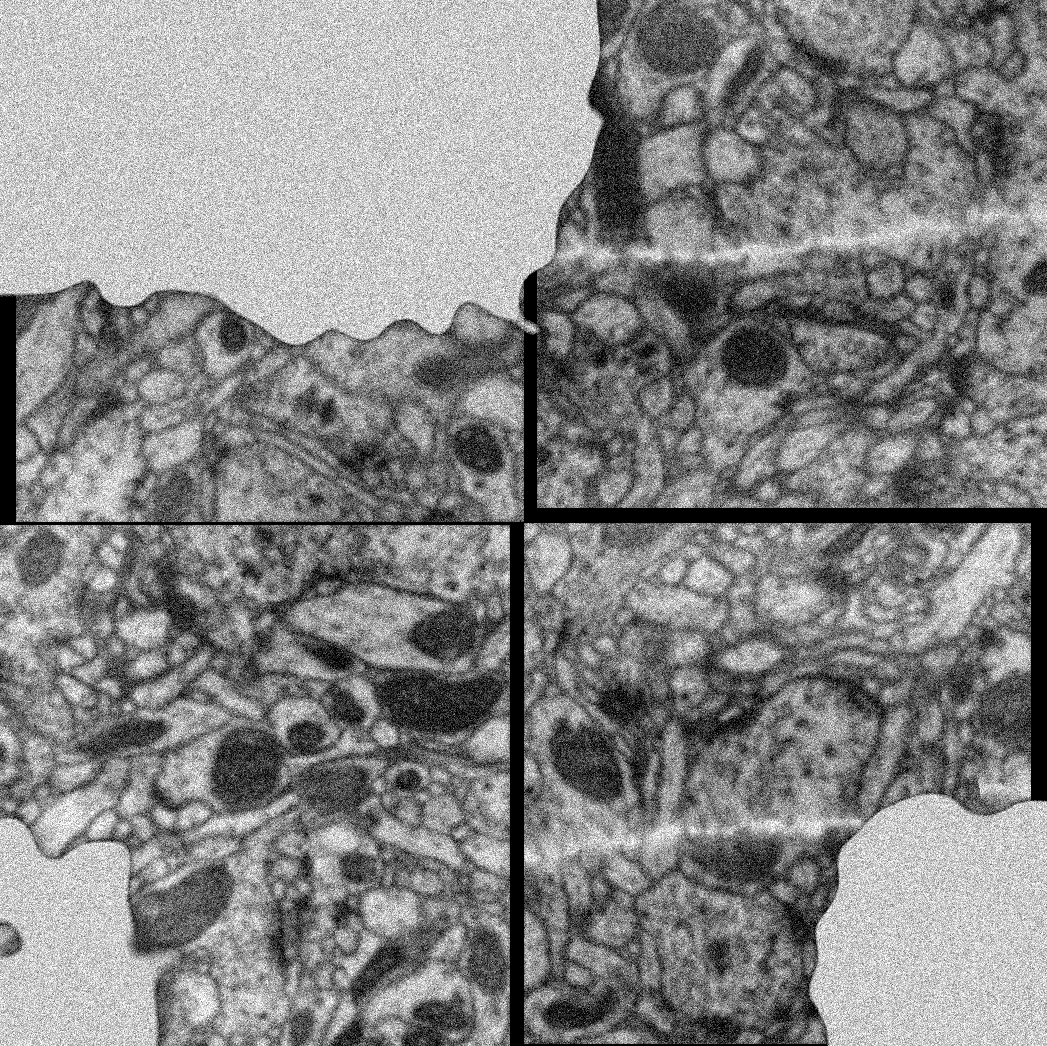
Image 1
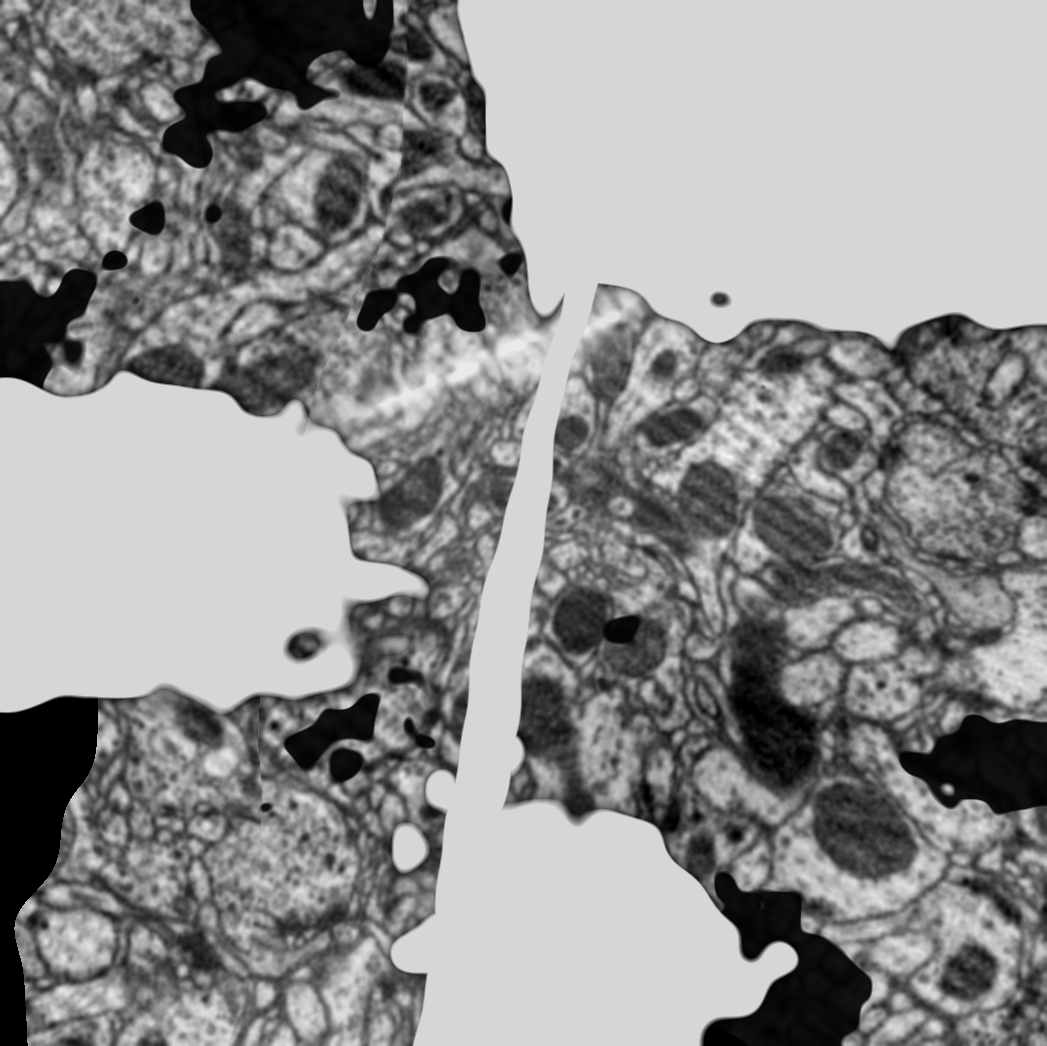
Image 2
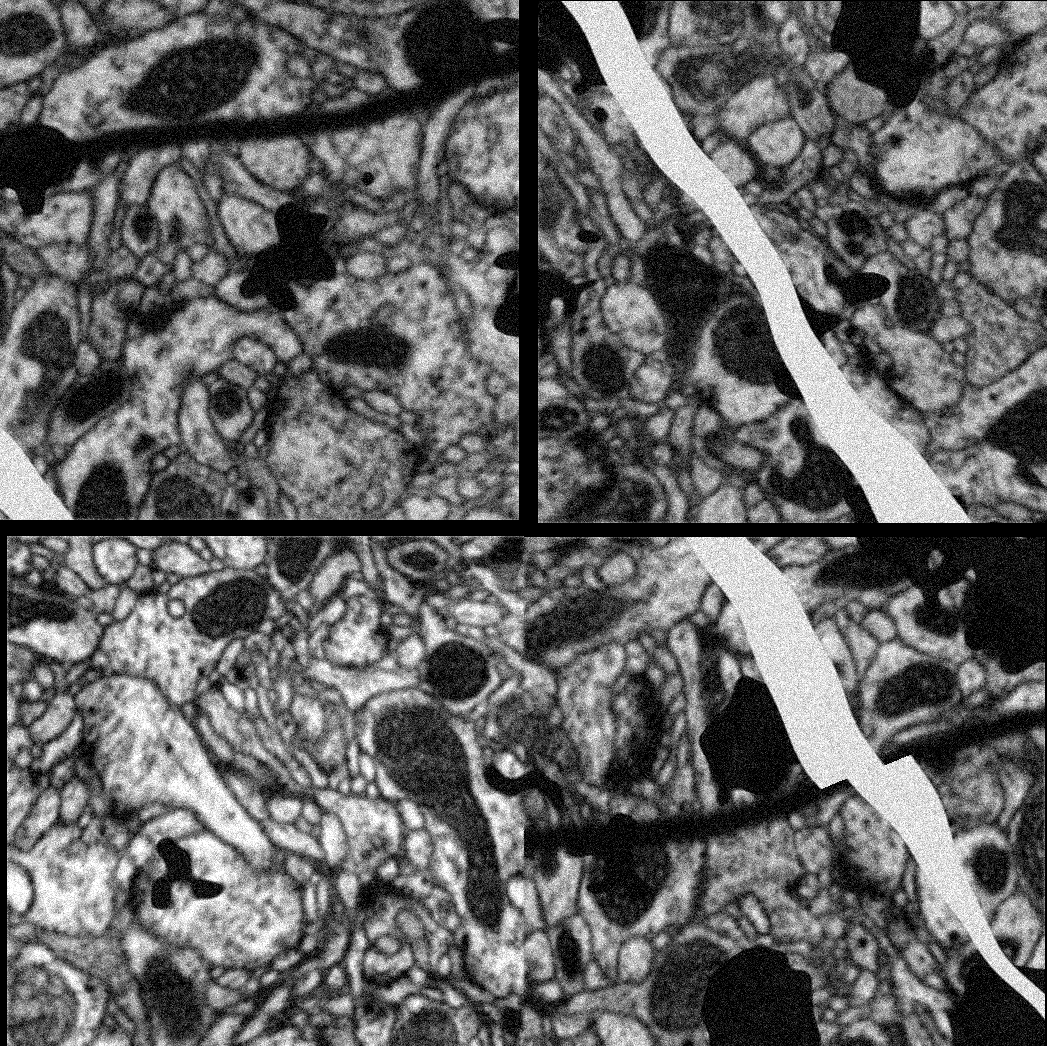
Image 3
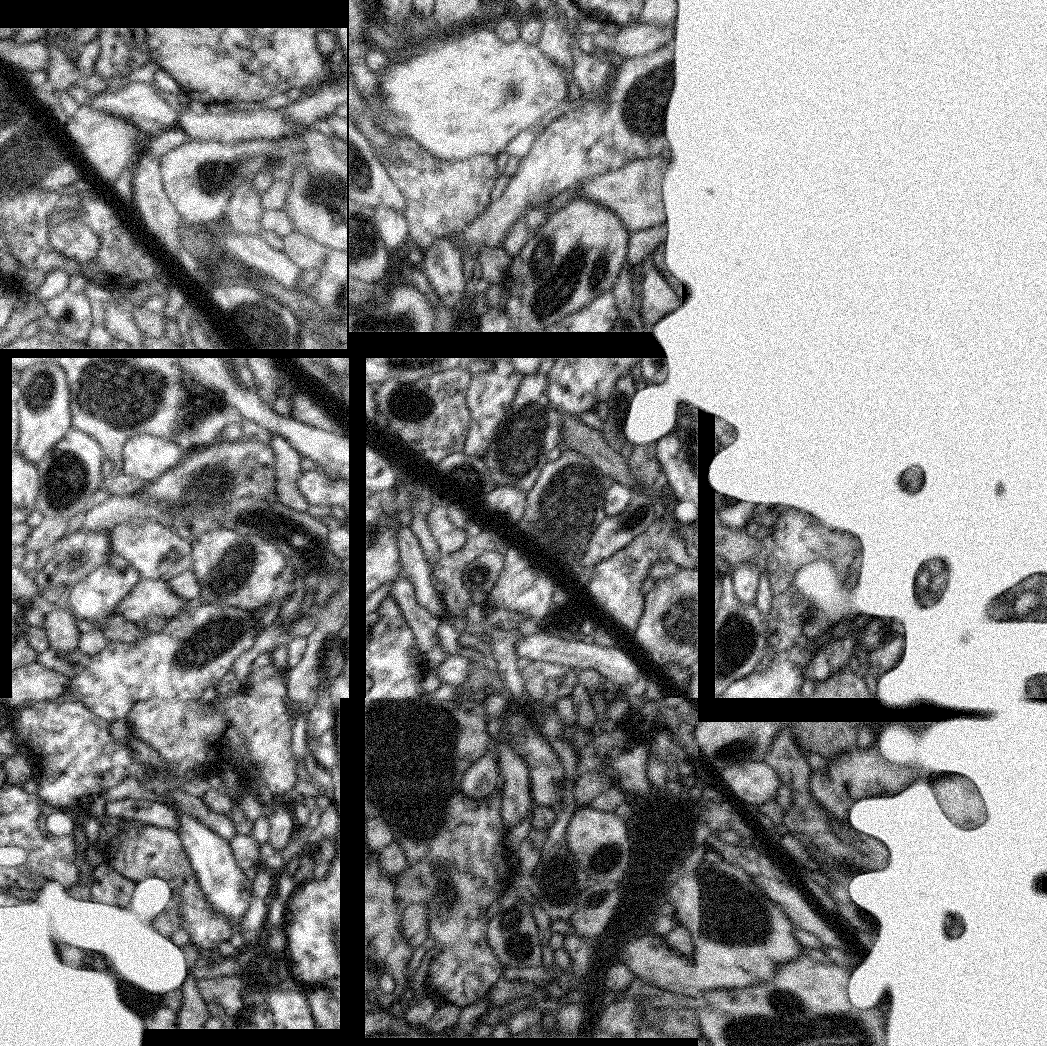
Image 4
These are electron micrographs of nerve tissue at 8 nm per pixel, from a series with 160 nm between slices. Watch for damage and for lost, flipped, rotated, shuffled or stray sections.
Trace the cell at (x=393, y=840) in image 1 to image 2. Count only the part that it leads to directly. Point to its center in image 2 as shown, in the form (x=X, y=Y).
(x=476, y=252)

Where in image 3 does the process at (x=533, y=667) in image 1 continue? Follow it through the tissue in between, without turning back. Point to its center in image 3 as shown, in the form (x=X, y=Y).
(x=115, y=559)

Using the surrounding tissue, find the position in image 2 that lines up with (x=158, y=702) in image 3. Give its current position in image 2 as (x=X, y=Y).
(x=198, y=713)

